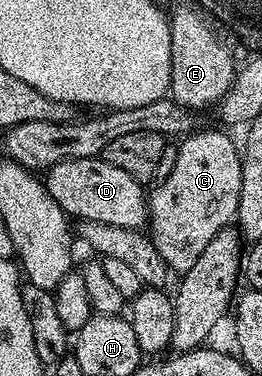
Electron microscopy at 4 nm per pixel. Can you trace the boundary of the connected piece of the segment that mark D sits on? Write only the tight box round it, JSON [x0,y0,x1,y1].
[44,157,148,229]

